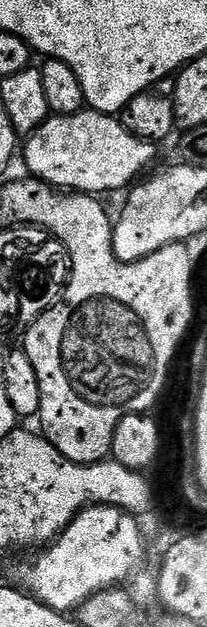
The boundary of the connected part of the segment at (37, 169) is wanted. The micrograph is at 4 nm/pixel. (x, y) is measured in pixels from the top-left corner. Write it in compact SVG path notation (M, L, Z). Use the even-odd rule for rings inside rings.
M84 110L72 116L48 115L47 121L36 132L26 137L25 144L27 149L24 152L22 149L21 160L23 156L28 170L31 171L28 173L34 179L43 180L53 188L84 194L119 191L122 193L144 175L142 172L150 166L156 148L152 141L137 138L114 115L94 110Z

